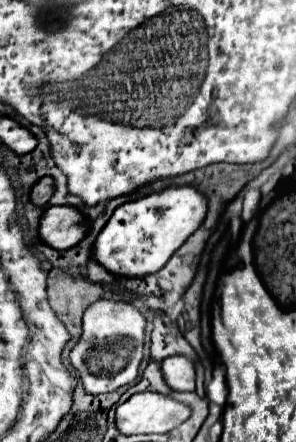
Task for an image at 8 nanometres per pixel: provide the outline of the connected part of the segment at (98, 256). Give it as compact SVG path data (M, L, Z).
M192 186L170 188L128 202L112 214L102 232L96 236L90 258L120 278L144 278L164 268L170 256L202 224L206 216L206 198Z

